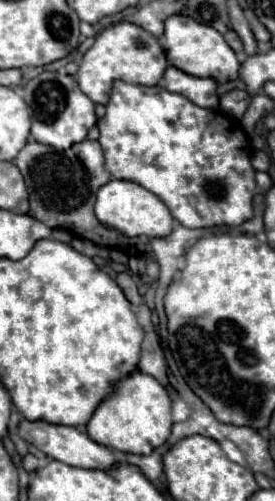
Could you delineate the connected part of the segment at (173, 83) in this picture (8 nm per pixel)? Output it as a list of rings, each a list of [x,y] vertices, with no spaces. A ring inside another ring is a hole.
[[[169,65],[163,75],[163,87],[171,93],[179,93],[179,95],[187,97],[189,101],[193,101],[195,105],[205,107],[205,109],[215,109],[219,105],[219,97],[215,93],[215,89],[217,89],[215,79],[193,77],[173,65]]]

